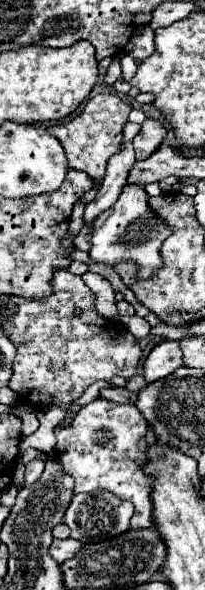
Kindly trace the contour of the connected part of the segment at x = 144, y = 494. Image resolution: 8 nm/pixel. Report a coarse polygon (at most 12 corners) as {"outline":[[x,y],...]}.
{"outline":[[96,398],[56,430],[74,492],[106,488],[152,526],[148,424]]}

